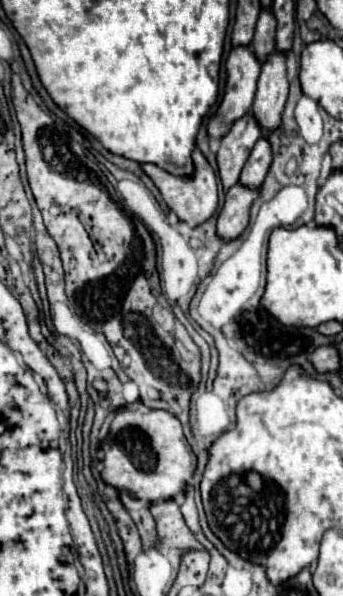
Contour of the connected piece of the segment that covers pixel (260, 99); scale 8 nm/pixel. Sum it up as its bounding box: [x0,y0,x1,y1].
[252,50,290,132]

